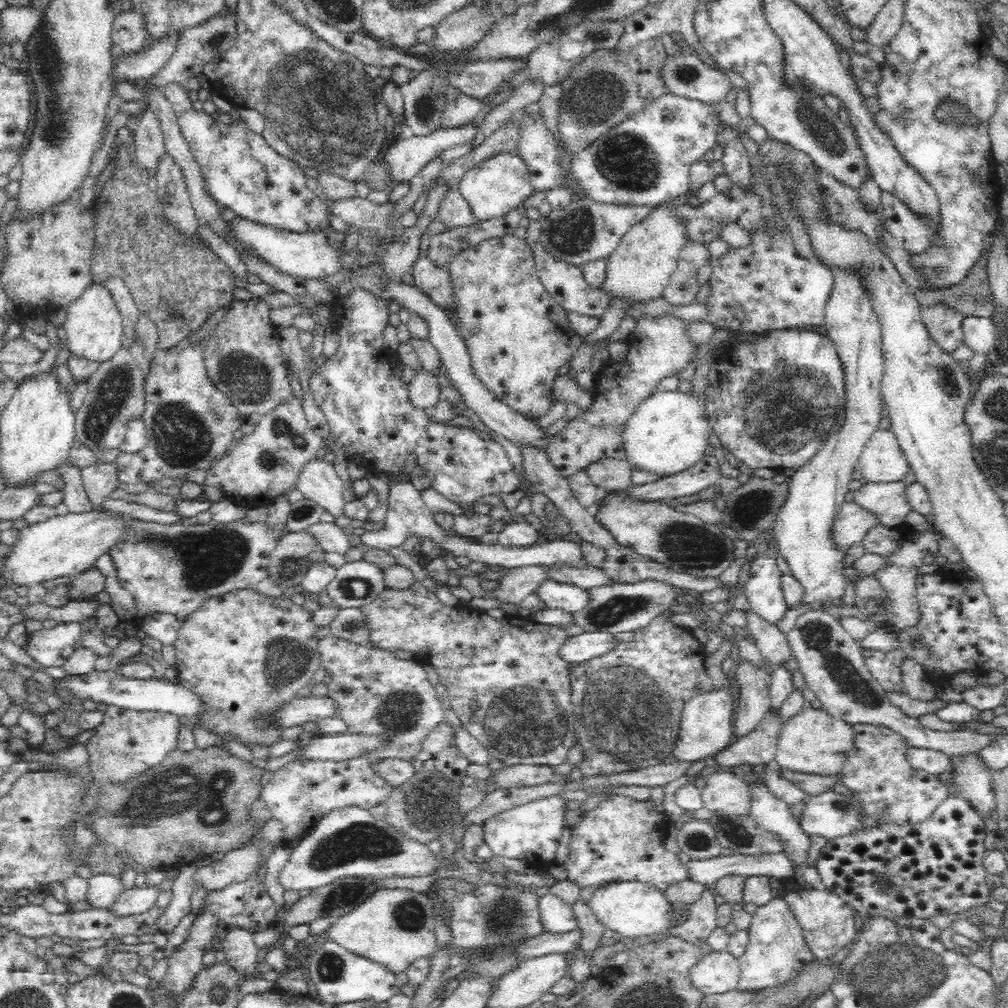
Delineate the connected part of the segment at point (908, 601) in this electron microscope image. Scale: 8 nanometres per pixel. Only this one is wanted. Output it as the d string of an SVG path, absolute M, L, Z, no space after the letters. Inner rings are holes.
M878 523L866 532L861 544L864 545L866 554L876 554L885 560L885 565L874 572L874 577L886 591L891 603L887 624L895 630L902 630L902 628L910 628L918 622L918 603L915 597L918 568L923 565L923 558L926 555L940 555L939 540L944 536L935 529L911 533L902 536L899 540L894 540L894 538L888 538L888 532L890 532L888 528Z

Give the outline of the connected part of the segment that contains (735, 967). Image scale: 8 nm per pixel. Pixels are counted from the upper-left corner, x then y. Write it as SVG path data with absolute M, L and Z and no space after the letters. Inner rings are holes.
M727 950L710 951L691 968L691 983L706 994L734 990L740 978L739 960Z

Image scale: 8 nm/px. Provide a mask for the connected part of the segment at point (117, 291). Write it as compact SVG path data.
M118 276L109 277L102 282L102 285L109 291L122 316L124 327L126 327L123 345L128 345L131 341L135 340L134 326L139 318L139 310L135 306L133 297L122 278Z

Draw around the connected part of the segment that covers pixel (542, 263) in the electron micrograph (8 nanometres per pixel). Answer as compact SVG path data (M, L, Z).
M540 242L532 244L533 257L535 260L535 268L538 277L550 294L550 297L566 312L578 312L585 316L602 317L609 309L609 298L604 290L588 285L584 279L583 272L578 266L572 266L564 261L558 261L552 258L550 253L542 249Z

